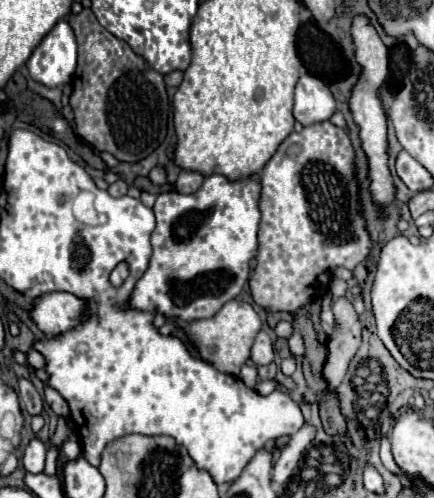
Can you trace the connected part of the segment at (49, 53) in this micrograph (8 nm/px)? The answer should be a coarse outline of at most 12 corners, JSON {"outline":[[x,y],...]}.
{"outline":[[60,20],[36,46],[28,70],[48,88],[70,82],[76,38]]}

